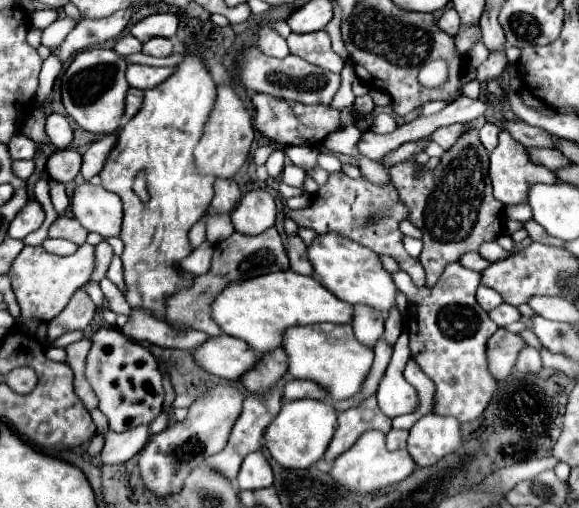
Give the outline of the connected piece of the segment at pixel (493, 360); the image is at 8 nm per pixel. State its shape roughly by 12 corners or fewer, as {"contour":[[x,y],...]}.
{"contour":[[506,329],[488,341],[488,369],[500,381],[512,373],[526,341]]}

